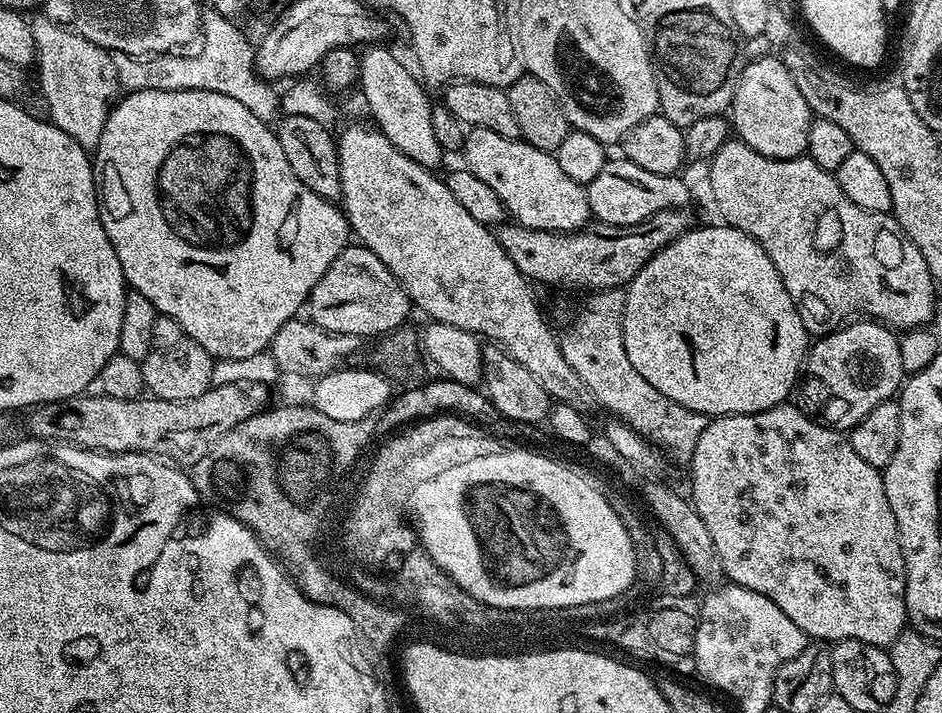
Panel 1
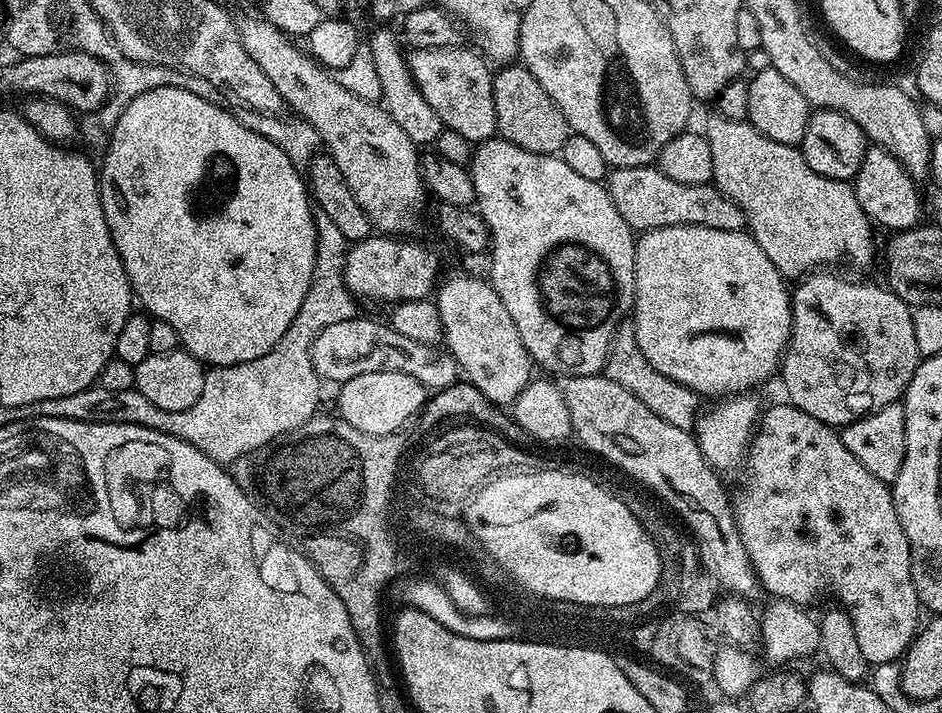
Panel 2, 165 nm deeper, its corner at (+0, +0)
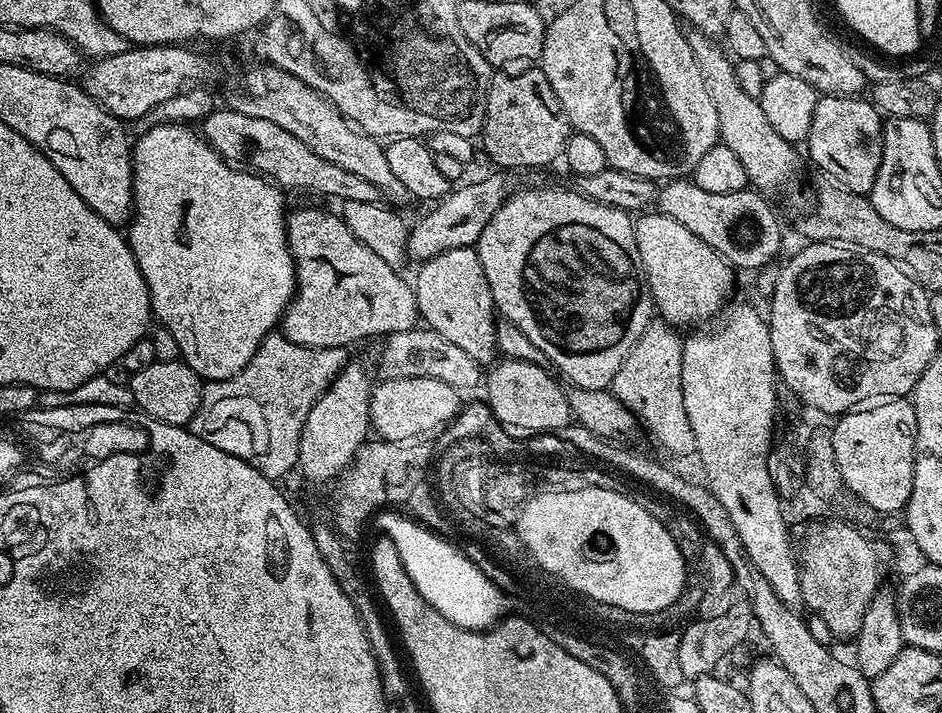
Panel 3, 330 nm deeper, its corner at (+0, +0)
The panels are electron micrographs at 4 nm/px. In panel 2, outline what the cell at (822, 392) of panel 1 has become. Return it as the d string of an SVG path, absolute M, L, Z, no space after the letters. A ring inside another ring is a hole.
M816 270L805 275L799 281L797 288L790 292L792 302L792 333L788 339L788 347L784 349L782 363L778 369L778 376L784 379L784 388L788 391L787 399L798 410L806 410L810 418L818 418L822 422L833 426L853 424L858 418L869 416L871 412L877 412L882 406L897 403L908 389L910 378L914 378L916 368L920 364L921 356L918 354L918 342L914 342L914 322L912 321L912 308L909 301L898 298L891 288L876 284L855 284L852 280L843 280L835 276L832 270Z

